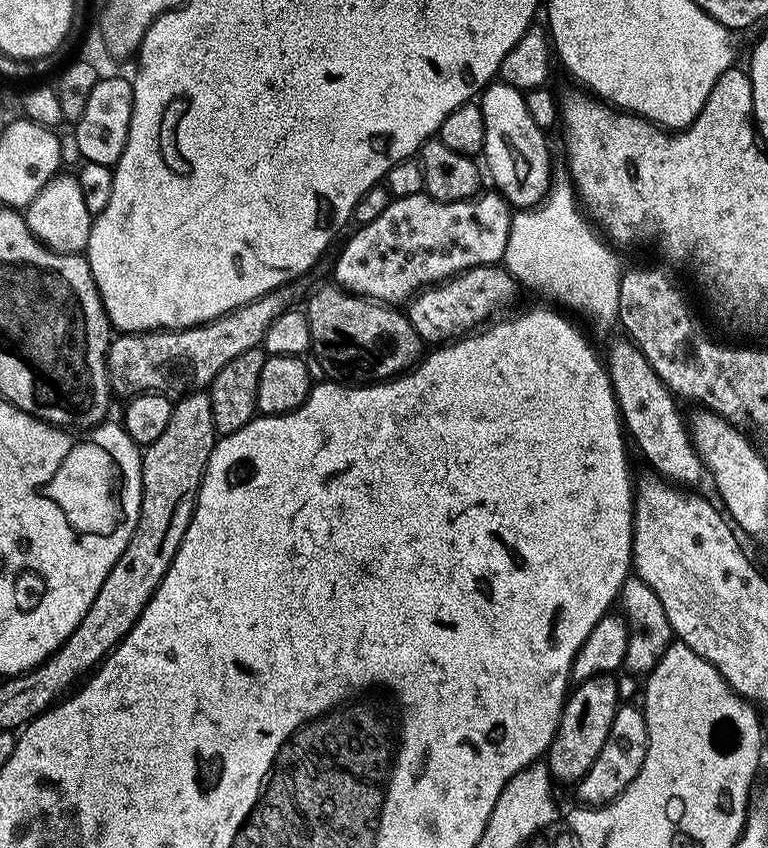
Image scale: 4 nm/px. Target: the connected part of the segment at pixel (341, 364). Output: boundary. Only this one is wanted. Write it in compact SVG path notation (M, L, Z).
M329 282L309 298L306 315L310 322L311 355L316 356L329 381L349 386L382 384L411 372L426 355L424 339L399 307L354 296L335 283Z

